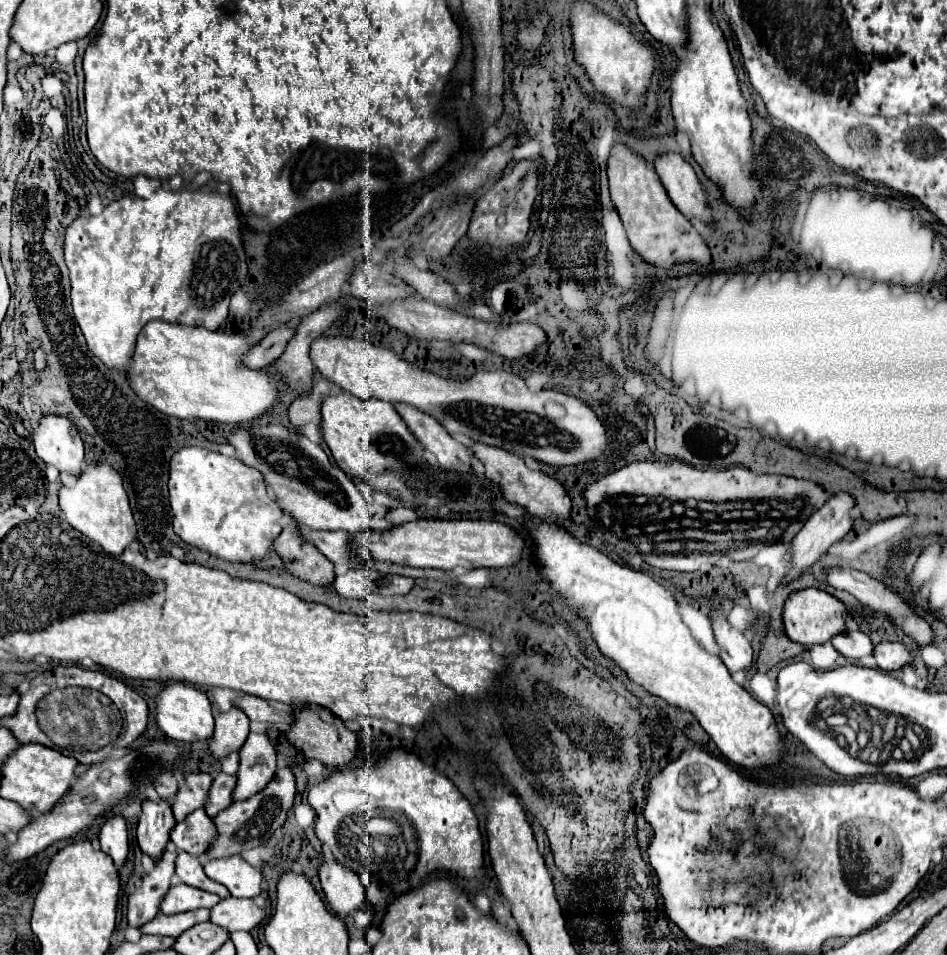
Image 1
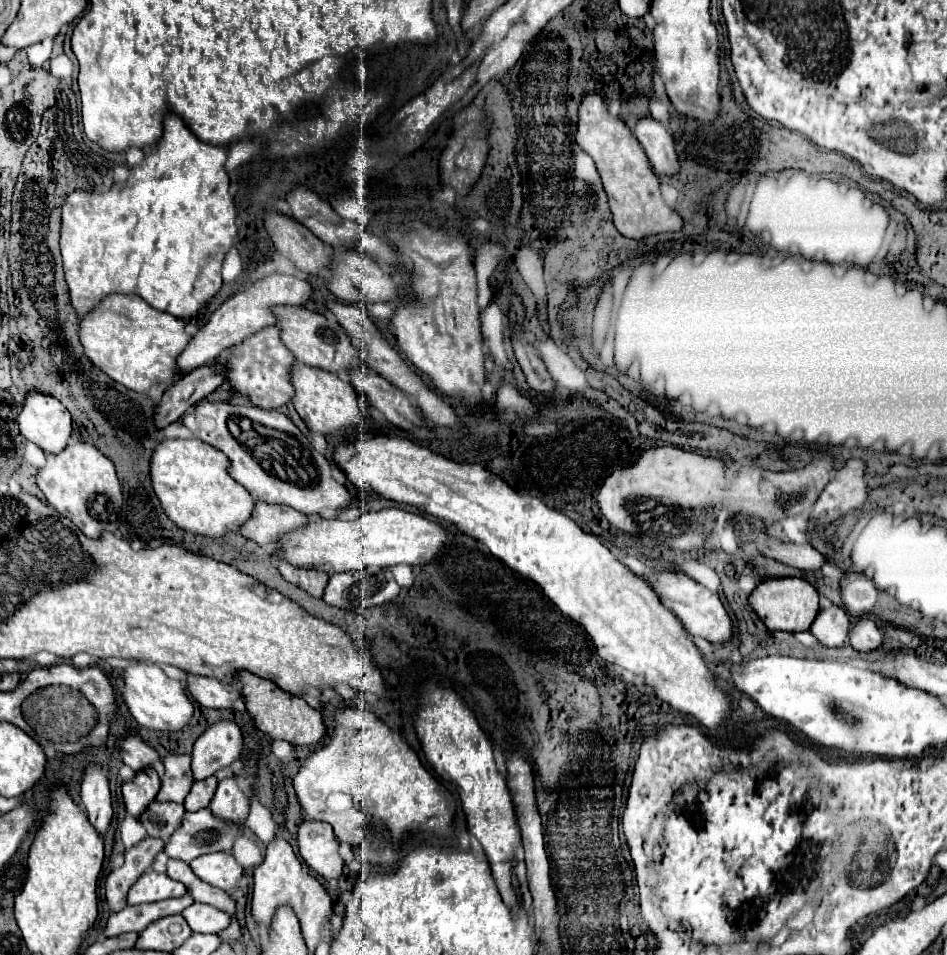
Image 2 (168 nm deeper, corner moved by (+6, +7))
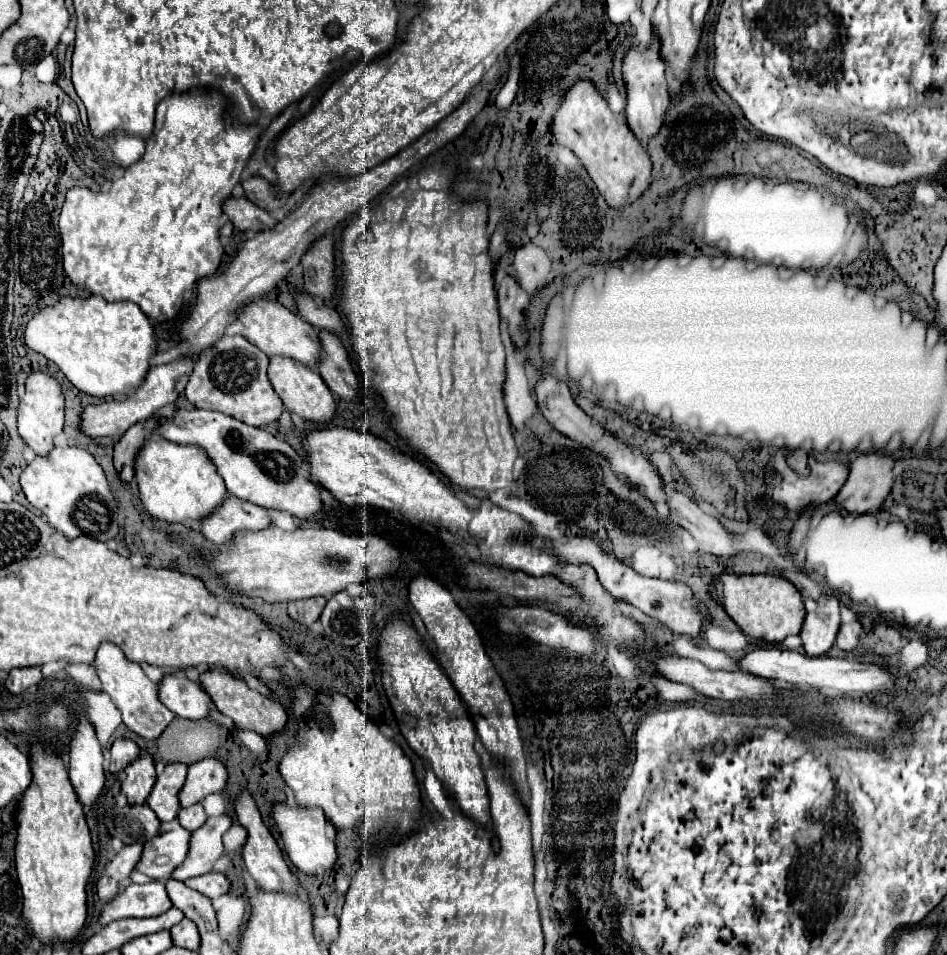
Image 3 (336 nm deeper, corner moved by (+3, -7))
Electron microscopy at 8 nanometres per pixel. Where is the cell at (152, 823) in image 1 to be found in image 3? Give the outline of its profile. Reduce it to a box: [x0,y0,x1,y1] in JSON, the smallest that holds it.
[123,754,157,806]

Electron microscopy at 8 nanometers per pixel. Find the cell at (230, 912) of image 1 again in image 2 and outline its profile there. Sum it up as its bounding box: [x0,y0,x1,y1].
[182,902,230,934]

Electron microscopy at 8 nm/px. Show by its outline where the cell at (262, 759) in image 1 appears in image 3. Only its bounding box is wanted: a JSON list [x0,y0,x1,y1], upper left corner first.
[171,814,233,880]

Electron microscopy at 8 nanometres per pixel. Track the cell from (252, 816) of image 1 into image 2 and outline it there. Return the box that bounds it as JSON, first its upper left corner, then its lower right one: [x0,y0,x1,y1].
[164,808,242,862]

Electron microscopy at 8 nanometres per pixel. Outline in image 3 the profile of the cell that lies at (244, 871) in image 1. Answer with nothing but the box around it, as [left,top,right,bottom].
[185,872,231,900]

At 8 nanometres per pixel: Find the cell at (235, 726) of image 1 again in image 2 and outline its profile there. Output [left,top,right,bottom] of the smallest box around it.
[192,722,242,780]

